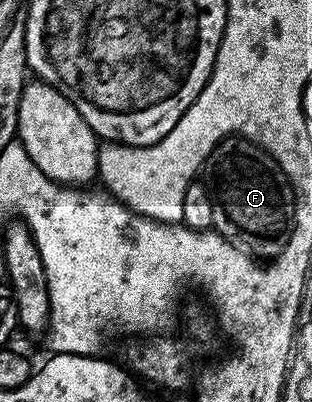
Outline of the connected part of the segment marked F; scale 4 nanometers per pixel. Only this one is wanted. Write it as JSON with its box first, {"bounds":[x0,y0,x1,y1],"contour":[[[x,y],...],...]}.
{"bounds":[202,136,296,260],"contour":[[[243,136],[223,138],[204,161],[202,181],[208,189],[210,208],[214,208],[216,233],[230,240],[240,250],[246,250],[249,254],[259,256],[264,260],[271,260],[284,251],[288,237],[292,235],[296,195],[292,192],[287,173],[262,147]]]}

